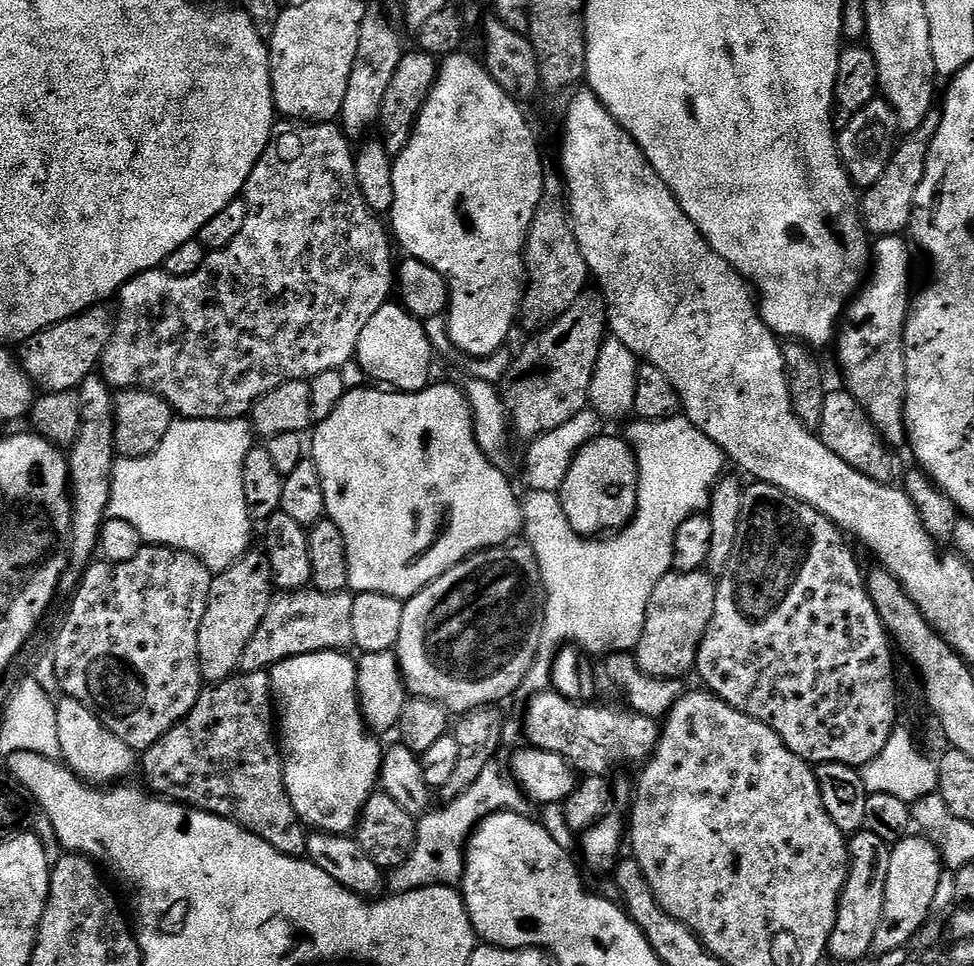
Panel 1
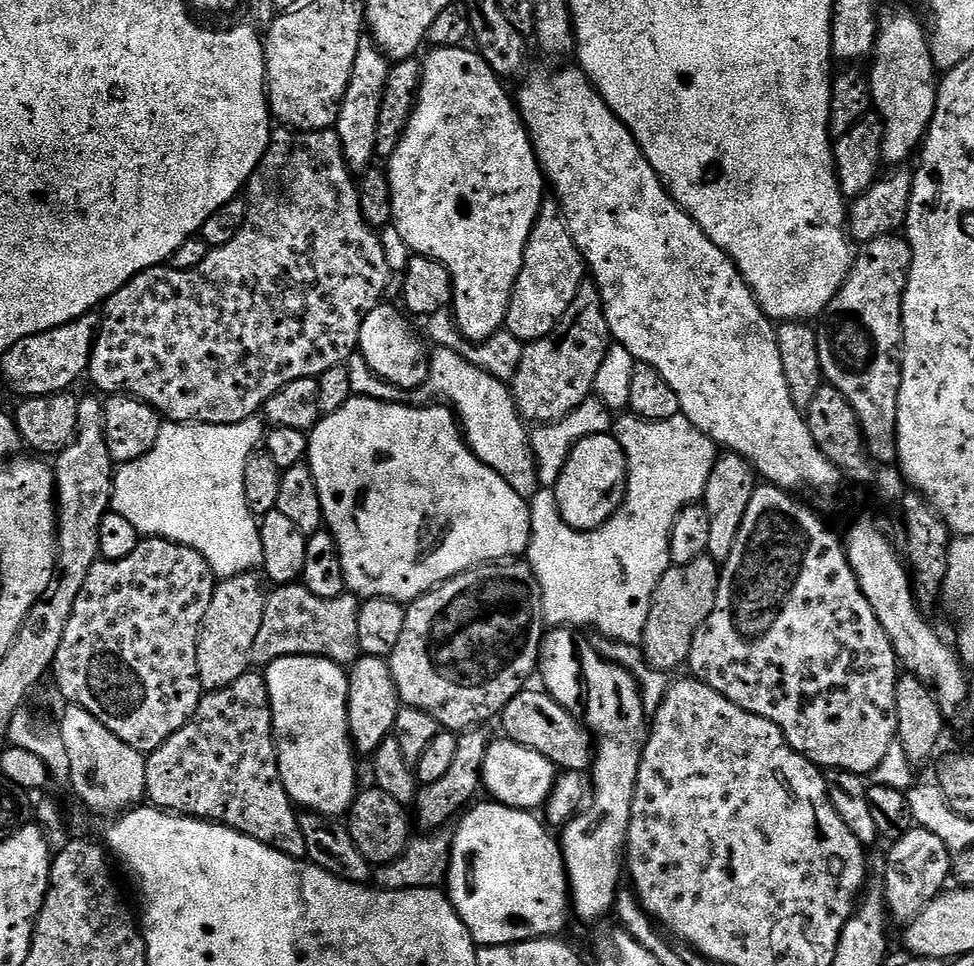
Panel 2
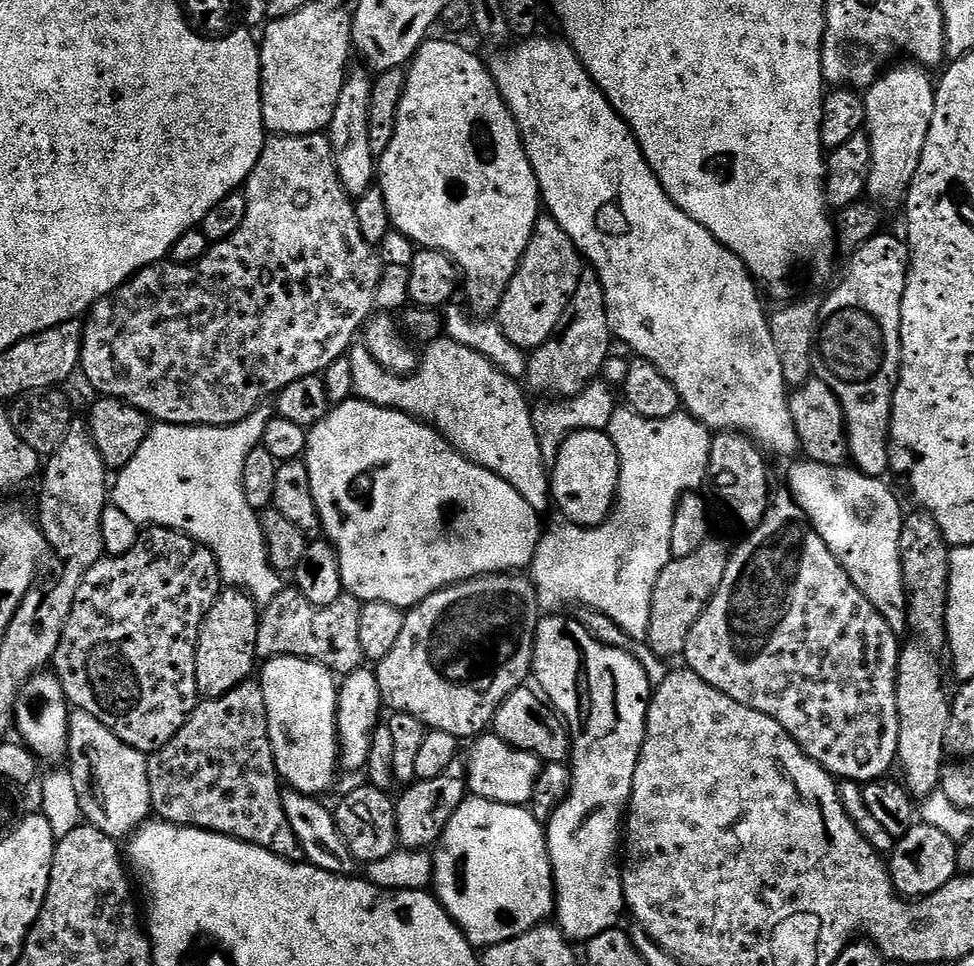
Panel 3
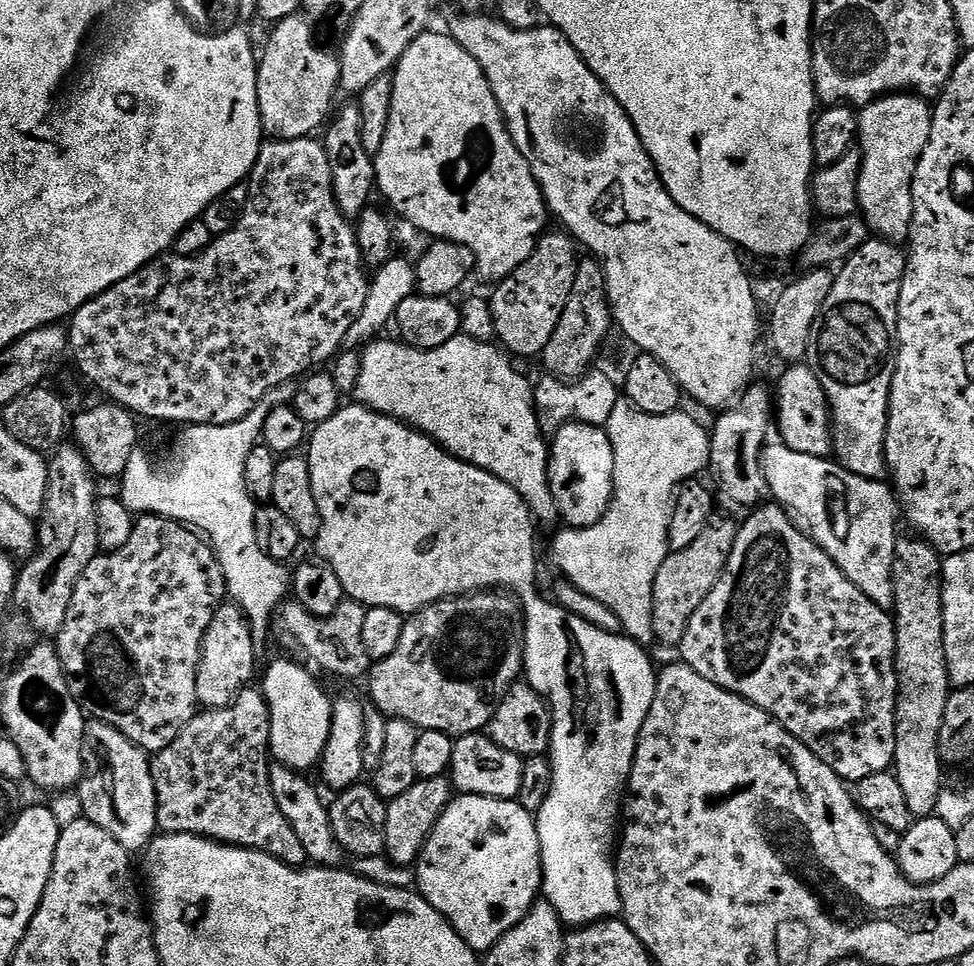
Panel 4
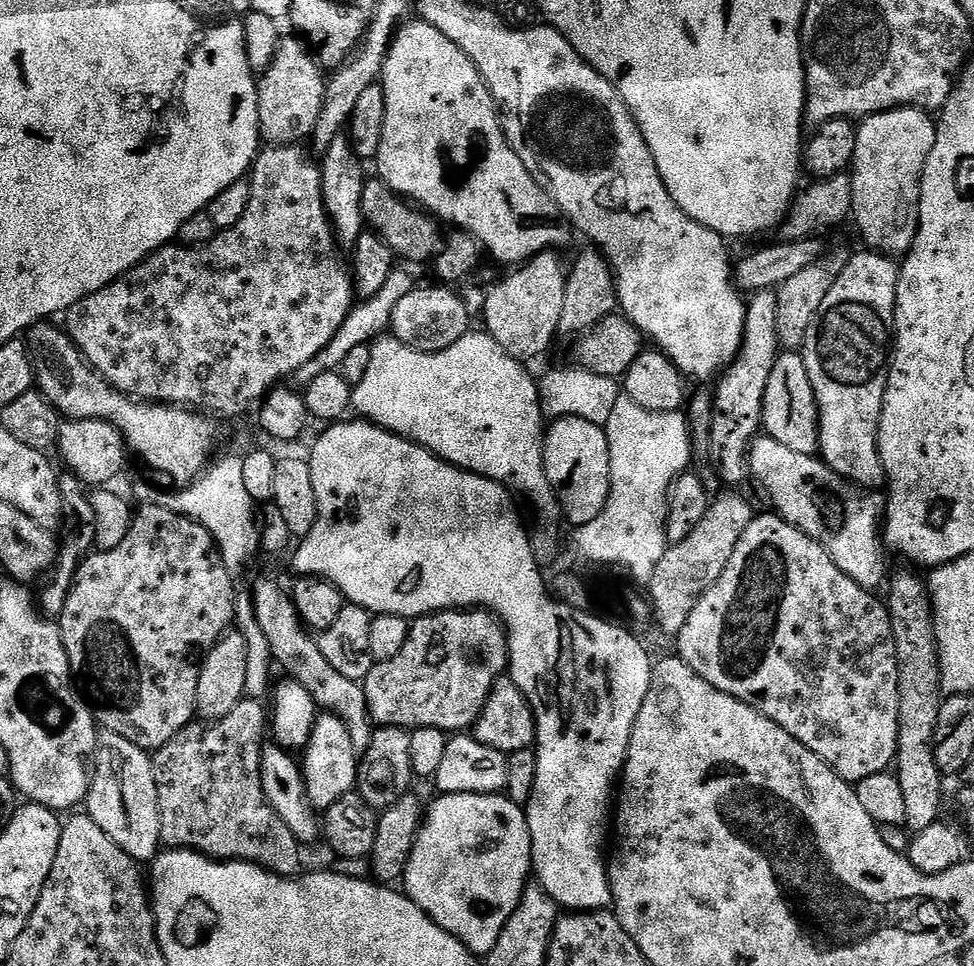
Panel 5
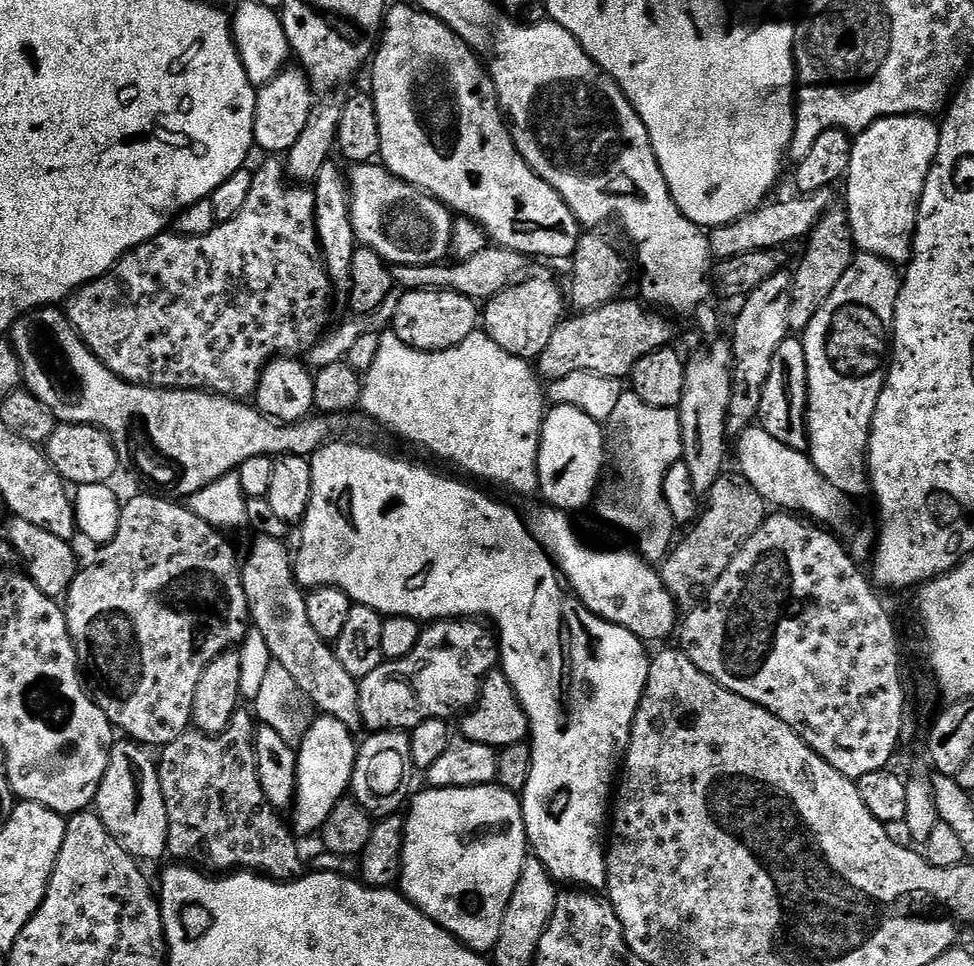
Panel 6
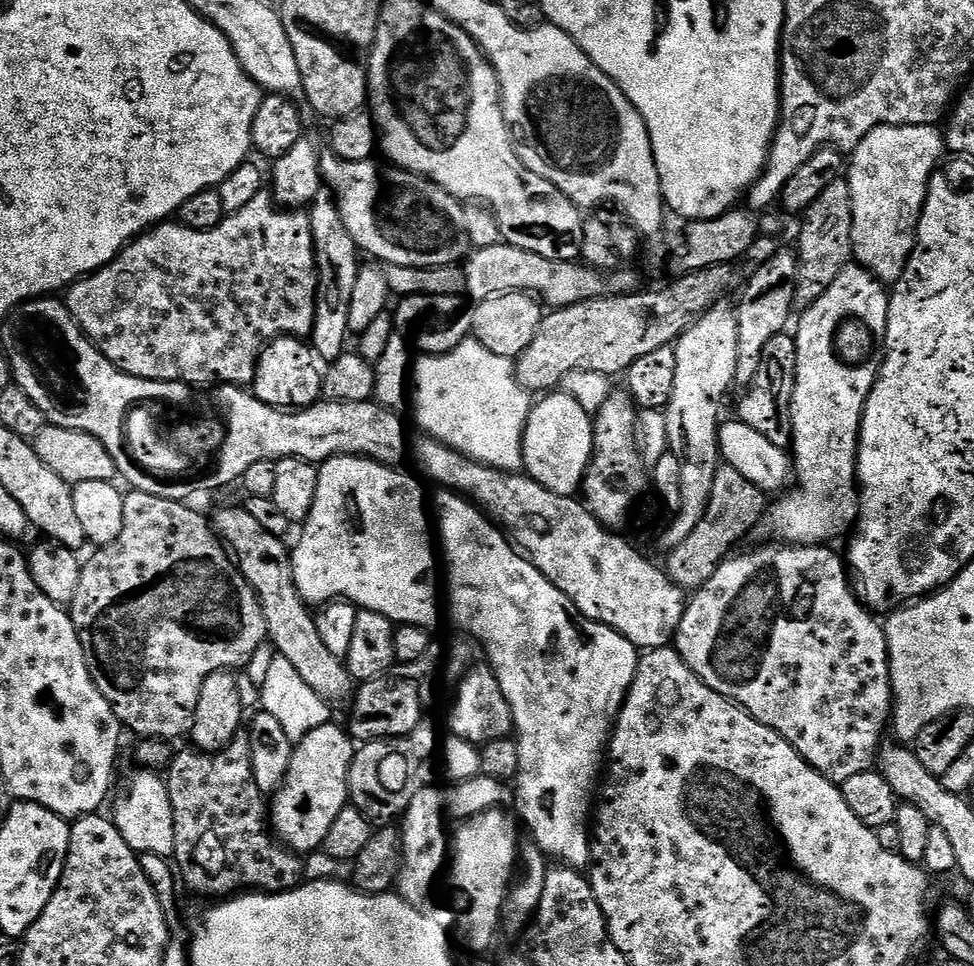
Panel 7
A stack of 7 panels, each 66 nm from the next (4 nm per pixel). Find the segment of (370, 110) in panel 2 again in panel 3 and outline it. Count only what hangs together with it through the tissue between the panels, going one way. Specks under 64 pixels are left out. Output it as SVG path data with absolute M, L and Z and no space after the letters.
M353 67L344 77L338 106L334 106L334 118L326 130L336 159L338 178L348 195L353 198L366 194L366 190L374 187L374 181L378 176L378 157L370 150L370 94L373 77L363 67L355 68Z

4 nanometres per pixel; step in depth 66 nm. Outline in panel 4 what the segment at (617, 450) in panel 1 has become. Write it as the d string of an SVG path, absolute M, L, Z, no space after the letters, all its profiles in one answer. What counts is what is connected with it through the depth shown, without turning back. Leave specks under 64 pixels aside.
M567 424L550 440L548 481L563 523L570 528L594 526L612 501L614 446L607 431L595 424Z

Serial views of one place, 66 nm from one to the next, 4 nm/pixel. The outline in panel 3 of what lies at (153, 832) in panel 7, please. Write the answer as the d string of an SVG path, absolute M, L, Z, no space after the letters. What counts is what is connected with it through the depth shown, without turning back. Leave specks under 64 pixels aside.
M79 710L69 715L66 764L73 776L83 819L91 827L102 830L102 834L123 841L153 815L148 756L126 746L98 718Z

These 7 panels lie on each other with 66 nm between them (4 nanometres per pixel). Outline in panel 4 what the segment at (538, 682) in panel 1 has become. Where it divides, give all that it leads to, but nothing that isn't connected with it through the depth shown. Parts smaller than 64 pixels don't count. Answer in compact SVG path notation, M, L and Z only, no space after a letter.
M621 398L614 406L610 418L606 425L606 431L610 442L614 446L614 486L612 487L612 501L606 510L606 514L598 521L594 522L594 526L586 526L585 528L565 527L564 532L557 531L556 537L552 540L552 564L556 568L560 568L560 572L568 580L560 580L553 586L550 596L555 603L560 604L566 610L570 610L570 614L578 614L578 618L582 618L586 622L590 622L594 626L598 626L598 630L606 630L606 634L621 635L625 632L631 636L637 644L648 646L653 643L654 637L652 627L654 626L654 578L658 578L658 570L662 570L662 562L669 554L668 546L668 521L674 497L681 484L699 477L700 471L703 473L708 467L708 455L710 454L710 432L707 427L703 428L687 410L679 412L671 412L670 414L646 414L642 410L638 410L633 406L627 398Z

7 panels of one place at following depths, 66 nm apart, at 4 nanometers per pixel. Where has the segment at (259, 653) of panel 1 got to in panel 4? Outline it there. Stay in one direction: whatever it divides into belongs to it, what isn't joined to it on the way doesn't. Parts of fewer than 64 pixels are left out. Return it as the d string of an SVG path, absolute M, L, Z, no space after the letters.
M295 598L280 605L275 617L275 631L280 631L288 640L293 640L318 667L332 676L341 676L344 680L356 680L367 677L374 661L366 652L362 642L363 626L368 608L357 600L345 599L338 610L329 616L315 616L299 604Z

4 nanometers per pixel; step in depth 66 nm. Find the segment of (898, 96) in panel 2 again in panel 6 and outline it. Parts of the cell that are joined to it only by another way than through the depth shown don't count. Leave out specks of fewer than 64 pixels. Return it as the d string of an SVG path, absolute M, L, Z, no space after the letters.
M891 116L885 120L874 122L869 128L859 133L853 139L852 153L850 154L850 166L846 177L846 185L848 184L848 204L846 203L846 211L848 214L848 225L852 231L852 243L856 245L860 252L869 252L878 258L887 260L893 266L907 265L912 258L912 236L916 233L916 215L920 209L920 199L922 198L922 190L924 189L924 179L930 174L930 166L932 159L938 154L938 138L940 137L940 129L935 119L926 116Z

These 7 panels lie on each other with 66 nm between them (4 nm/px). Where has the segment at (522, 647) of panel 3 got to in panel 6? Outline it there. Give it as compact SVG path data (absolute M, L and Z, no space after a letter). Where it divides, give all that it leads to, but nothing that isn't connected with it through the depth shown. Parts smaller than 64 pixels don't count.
M457 618L429 623L406 658L385 660L378 670L359 681L364 727L369 733L402 732L417 728L423 720L455 721L474 707L482 682L498 663L497 637L493 629L479 619Z

